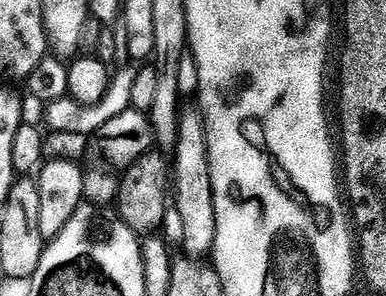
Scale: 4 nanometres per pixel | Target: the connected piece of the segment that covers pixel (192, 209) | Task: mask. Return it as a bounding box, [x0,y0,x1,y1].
[171,108,217,255]

